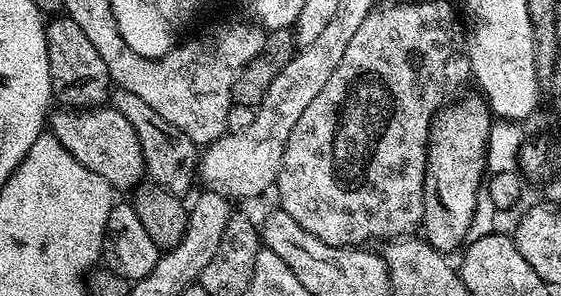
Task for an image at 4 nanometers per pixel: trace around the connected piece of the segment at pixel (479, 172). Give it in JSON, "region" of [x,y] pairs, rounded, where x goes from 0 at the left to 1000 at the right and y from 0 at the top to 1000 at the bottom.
{"region":[[[856,321],[845,328],[824,324],[820,334],[809,338],[806,348],[793,358],[791,368],[779,372],[779,392],[772,402],[772,426],[765,436],[765,500],[761,507],[761,551],[758,554],[758,642],[754,645],[754,740],[750,743],[754,764],[754,801],[759,814],[774,831],[783,851],[800,861],[806,858],[806,841],[820,845],[831,824],[831,801],[834,794],[834,770],[840,767],[843,730],[850,713],[854,689],[854,666],[850,649],[859,649],[861,601],[866,595],[866,517],[870,510],[870,456],[875,426],[875,385],[872,378],[872,351],[865,331]]]}

